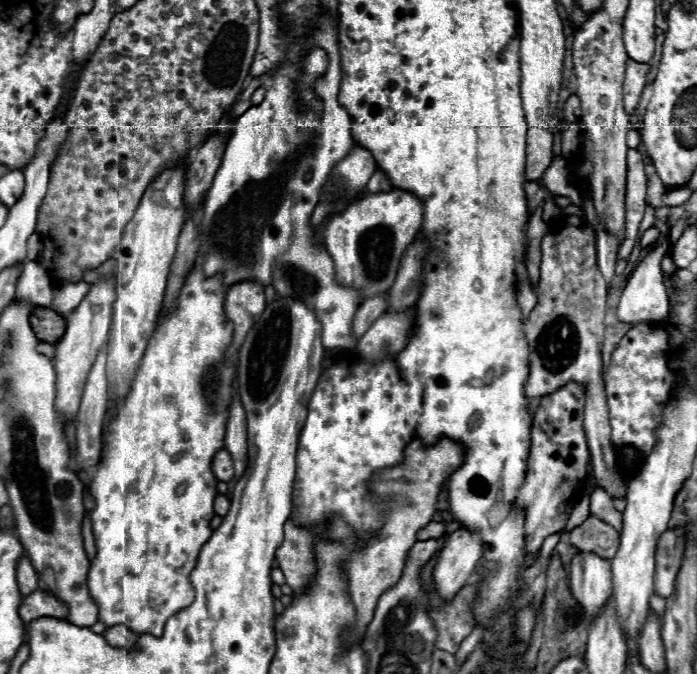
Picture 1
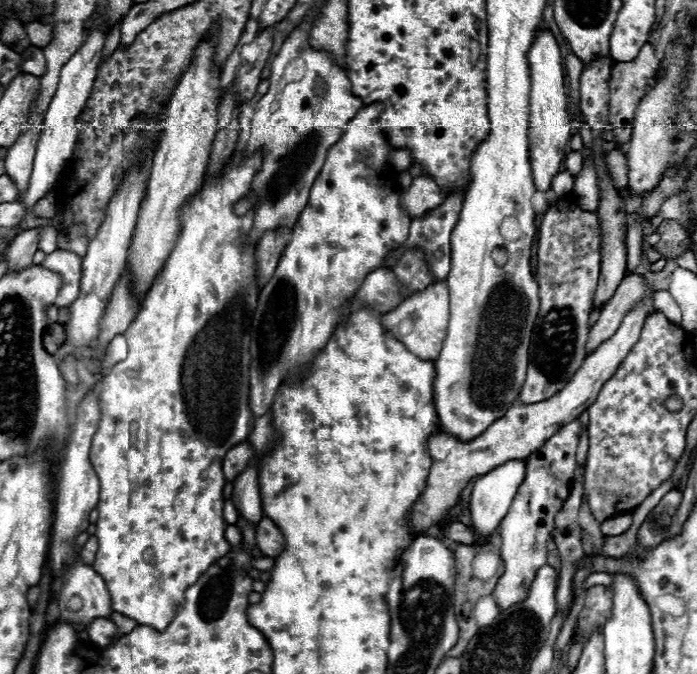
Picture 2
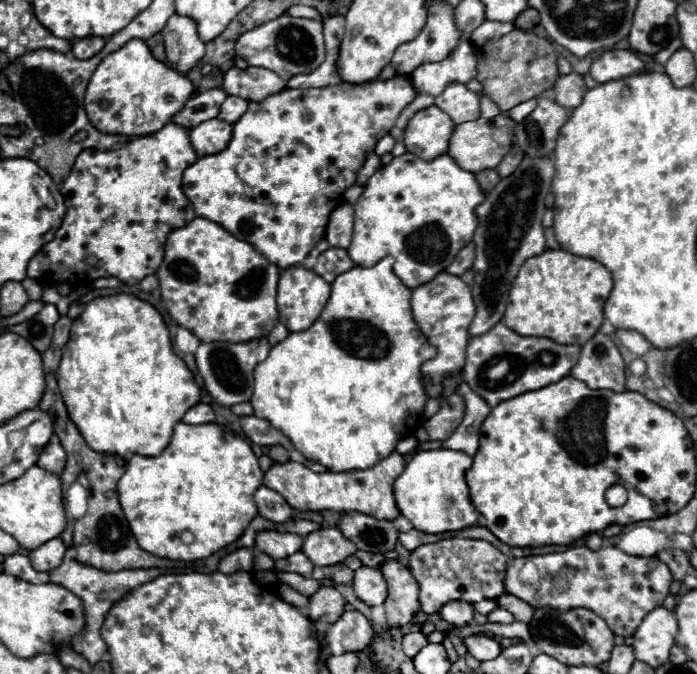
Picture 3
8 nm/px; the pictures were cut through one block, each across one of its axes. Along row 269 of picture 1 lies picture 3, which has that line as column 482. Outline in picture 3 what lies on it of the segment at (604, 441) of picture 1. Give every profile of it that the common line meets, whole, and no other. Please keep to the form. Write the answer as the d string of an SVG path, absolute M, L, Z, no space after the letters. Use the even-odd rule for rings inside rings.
M446 538L434 544L422 544L412 552L408 568L420 584L420 606L426 614L440 612L440 608L452 600L466 600L474 604L484 598L496 600L504 594L502 580L506 572L506 556L486 540Z

